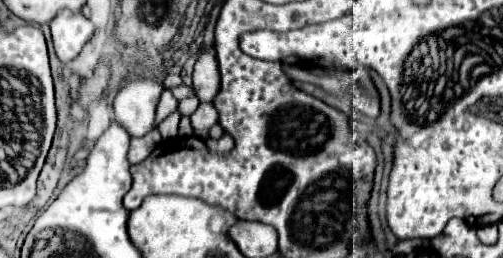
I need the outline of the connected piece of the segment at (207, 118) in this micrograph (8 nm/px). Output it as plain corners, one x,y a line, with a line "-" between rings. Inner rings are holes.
199,104
199,108
191,114
191,124
193,124
193,130
195,130
195,136
207,140
207,130
217,122
217,108
213,104

